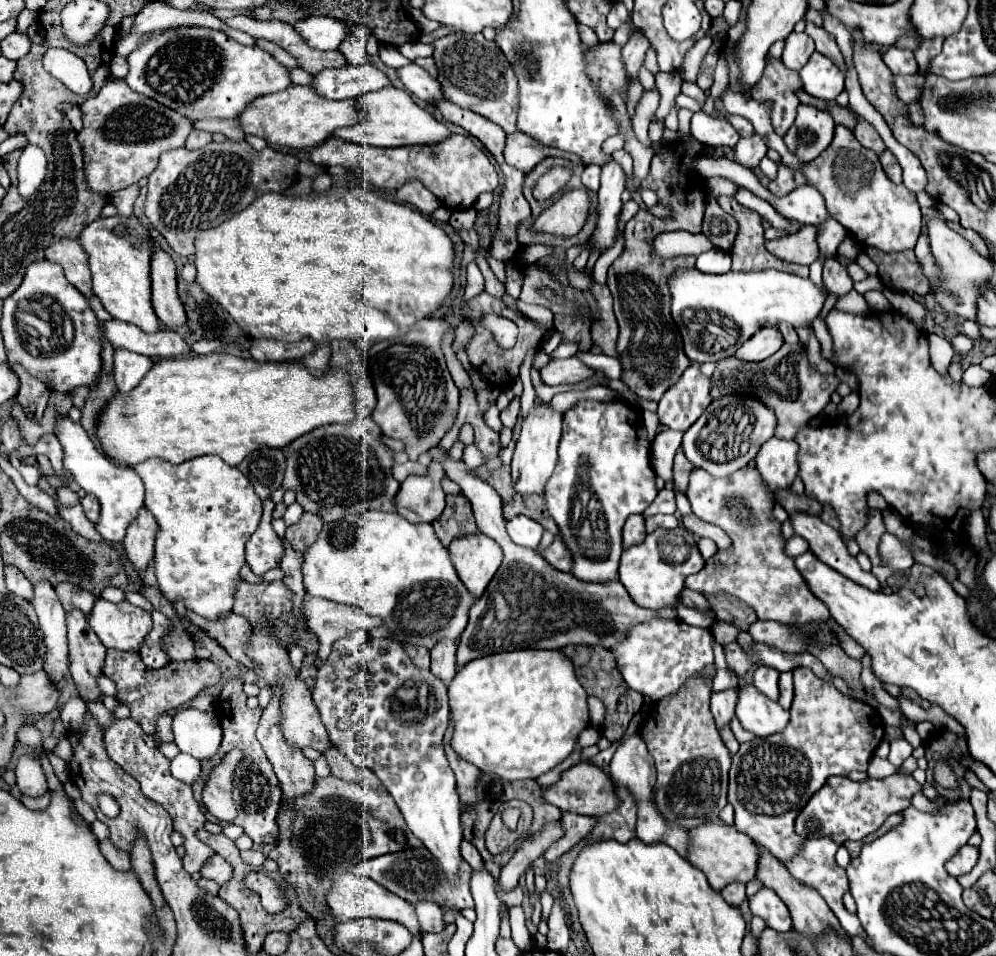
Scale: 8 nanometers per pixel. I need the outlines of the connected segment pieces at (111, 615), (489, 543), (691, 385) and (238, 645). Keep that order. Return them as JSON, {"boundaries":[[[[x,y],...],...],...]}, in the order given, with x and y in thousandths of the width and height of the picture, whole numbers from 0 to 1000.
{"boundaries":[[[[98,627],[88,650],[104,677],[114,677],[120,681],[139,681],[143,668],[153,658],[151,641],[129,629],[110,631],[106,627]]],[[[474,558],[458,562],[450,574],[462,606],[478,624],[482,624],[504,589],[502,572],[486,558]]],[[[695,380],[681,401],[661,419],[661,436],[665,445],[687,453],[715,422],[715,396],[709,394],[703,384],[705,380]]],[[[187,637],[187,645],[193,652],[197,652],[201,658],[205,658],[211,666],[215,666],[229,681],[229,685],[233,689],[237,689],[239,694],[253,700],[253,691],[245,683],[245,673],[247,673],[251,654],[243,643],[229,639],[229,643],[221,643],[221,647],[217,652],[213,652],[213,647],[205,647],[205,645],[197,643],[195,639]]]]}

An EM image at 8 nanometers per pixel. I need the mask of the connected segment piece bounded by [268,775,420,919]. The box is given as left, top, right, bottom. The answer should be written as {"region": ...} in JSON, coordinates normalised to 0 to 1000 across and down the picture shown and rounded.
{"region":[[[335,811],[325,815],[319,813],[317,825],[311,832],[297,836],[293,846],[281,846],[279,865],[281,880],[269,896],[279,903],[279,913],[295,928],[301,949],[313,961],[321,959],[321,953],[327,949],[325,936],[333,926],[335,913],[351,909],[357,896],[367,901],[380,894],[422,886],[422,878],[410,869],[394,832],[357,819],[345,819]]]}

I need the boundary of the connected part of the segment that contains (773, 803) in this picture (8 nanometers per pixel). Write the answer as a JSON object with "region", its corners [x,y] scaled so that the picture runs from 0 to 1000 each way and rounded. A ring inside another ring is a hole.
{"region":[[[811,698],[797,700],[797,733],[793,740],[793,756],[787,765],[757,775],[745,777],[743,786],[735,792],[731,840],[737,844],[737,865],[749,871],[759,882],[769,886],[781,901],[791,903],[803,892],[809,876],[799,873],[799,853],[809,844],[811,836],[831,817],[835,811],[851,811],[853,806],[869,806],[880,781],[888,773],[888,754],[882,744],[865,733],[845,727],[837,717],[821,710]]]}

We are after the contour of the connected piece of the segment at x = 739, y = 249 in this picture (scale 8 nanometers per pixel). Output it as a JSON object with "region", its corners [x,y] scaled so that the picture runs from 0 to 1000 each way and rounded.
{"region":[[[719,206],[719,208],[723,212],[723,217],[729,223],[733,223],[743,235],[739,252],[737,252],[737,256],[733,260],[735,281],[737,283],[781,281],[781,283],[797,286],[797,288],[803,288],[803,290],[811,290],[811,279],[779,271],[779,267],[775,267],[769,260],[765,227],[759,221],[745,217],[743,212],[739,212],[737,206]]]}

